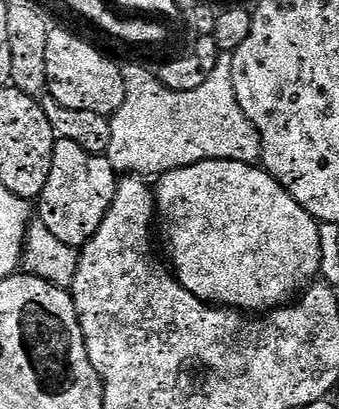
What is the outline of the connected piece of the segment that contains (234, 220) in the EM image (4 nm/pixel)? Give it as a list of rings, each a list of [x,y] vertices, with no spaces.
[[[212,159],[211,161],[203,161],[190,167],[184,167],[183,169],[169,171],[166,175],[160,176],[155,183],[155,215],[159,220],[159,227],[161,223],[161,235],[165,238],[165,247],[169,250],[170,257],[173,258],[173,263],[171,262],[173,274],[177,276],[177,281],[183,285],[183,289],[187,289],[187,293],[199,297],[204,303],[211,303],[219,307],[227,307],[230,309],[240,309],[245,313],[268,313],[276,308],[286,306],[290,301],[296,300],[321,274],[321,246],[319,245],[318,220],[314,219],[311,213],[307,213],[307,209],[303,209],[303,205],[299,205],[299,201],[295,201],[295,197],[291,197],[291,193],[287,193],[287,189],[283,189],[283,185],[279,185],[279,181],[275,181],[275,177],[271,177],[269,172],[260,166],[251,163],[240,163],[239,161]]]

